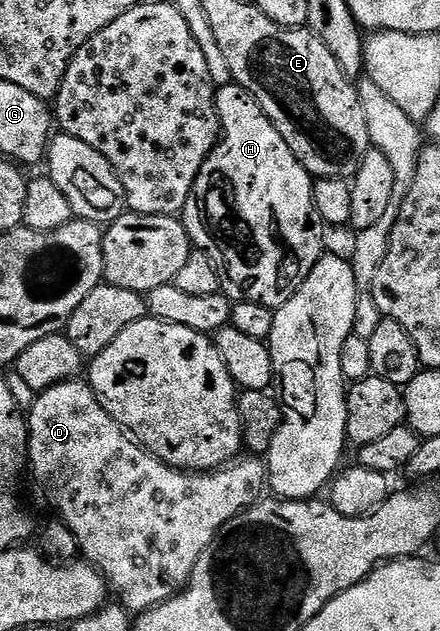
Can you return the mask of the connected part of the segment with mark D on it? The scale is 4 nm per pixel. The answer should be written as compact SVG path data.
M85 380L62 381L58 385L48 387L43 393L37 394L33 400L34 406L31 407L30 413L28 409L29 468L34 468L34 477L42 484L42 489L46 492L47 499L54 504L54 509L58 512L55 514L60 515L60 519L70 528L72 535L76 535L81 556L105 577L107 586L112 590L113 596L115 593L119 597L115 598L131 614L137 615L145 613L148 609L155 609L157 605L164 604L169 597L174 597L176 594L181 593L186 588L187 583L190 582L190 576L200 559L200 555L204 555L206 548L214 542L216 535L224 527L224 523L228 523L238 513L243 513L249 505L253 505L255 501L263 496L264 490L267 488L266 463L258 455L246 455L233 463L223 465L220 469L209 471L173 469L168 463L164 463L159 457L153 457L147 449L143 449L121 425L116 423L116 419L112 419L112 415L108 415L108 411L104 411L104 407L98 401L97 395L91 391L89 384Z

